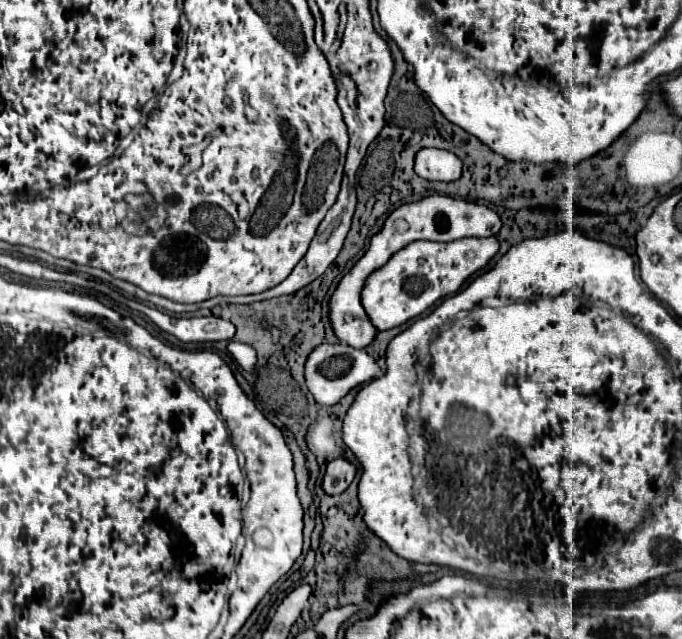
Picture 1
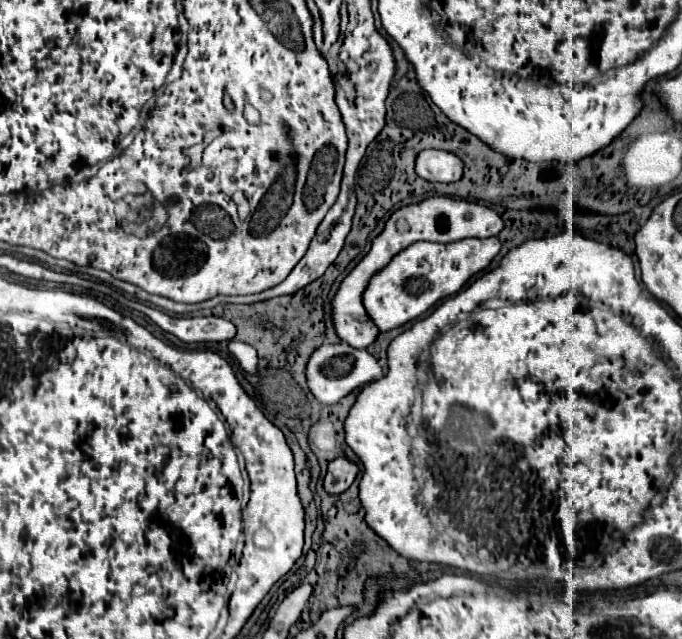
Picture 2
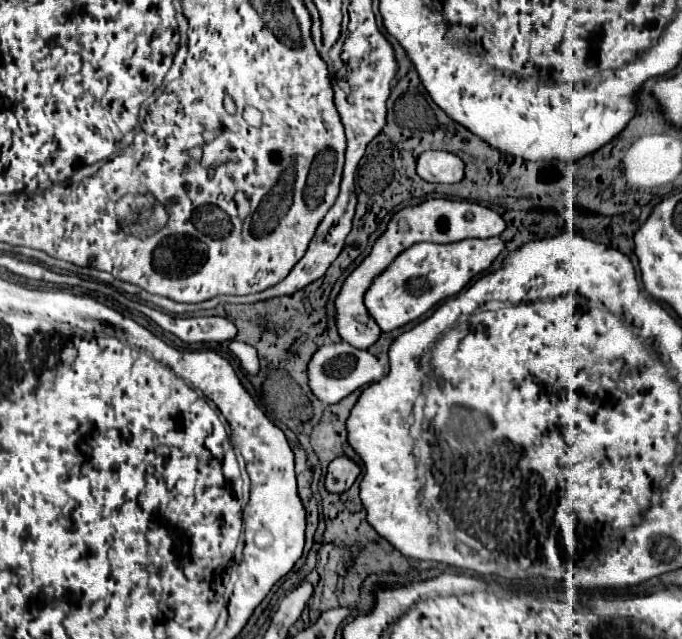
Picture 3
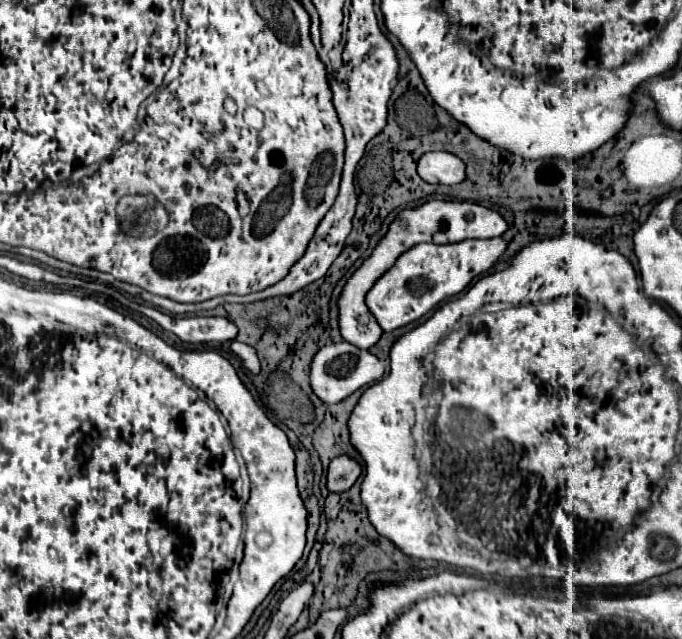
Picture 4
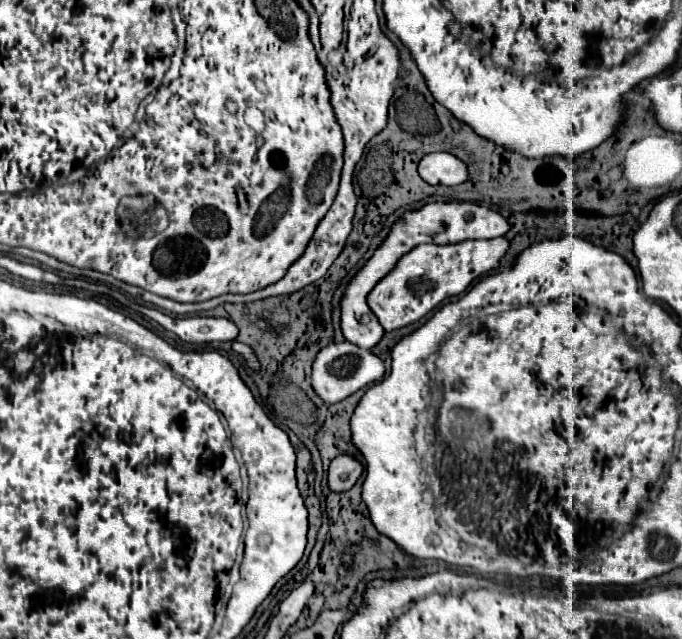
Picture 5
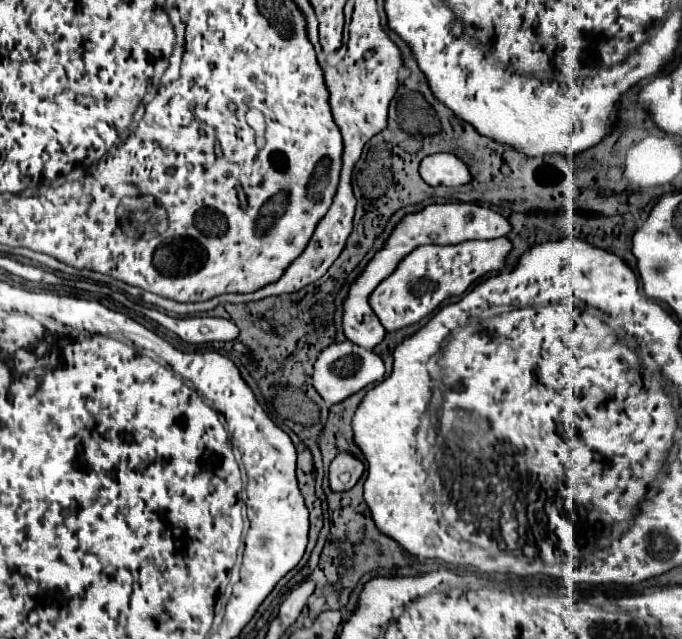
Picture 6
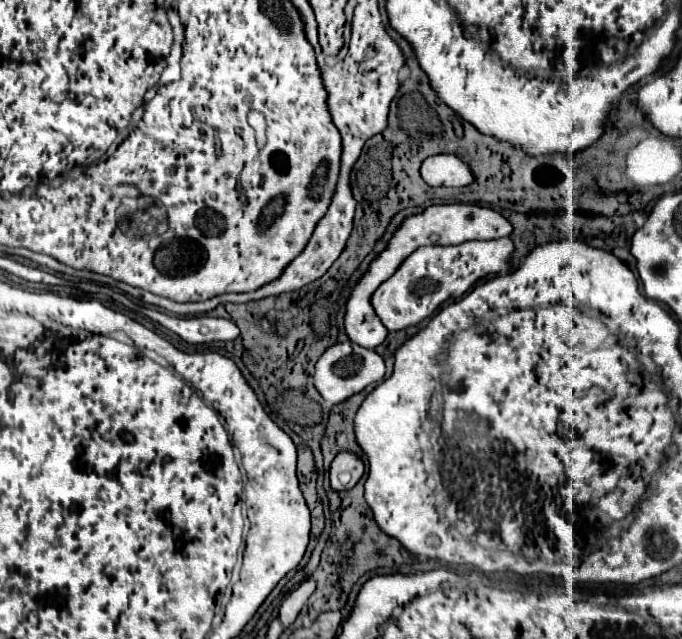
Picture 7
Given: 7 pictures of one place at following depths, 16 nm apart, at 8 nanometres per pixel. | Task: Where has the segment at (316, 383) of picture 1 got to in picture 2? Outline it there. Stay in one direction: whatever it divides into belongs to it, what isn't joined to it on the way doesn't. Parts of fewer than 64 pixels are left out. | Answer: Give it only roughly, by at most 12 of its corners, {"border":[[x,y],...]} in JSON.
{"border":[[322,344],[308,360],[308,388],[322,404],[384,376],[350,344]]}

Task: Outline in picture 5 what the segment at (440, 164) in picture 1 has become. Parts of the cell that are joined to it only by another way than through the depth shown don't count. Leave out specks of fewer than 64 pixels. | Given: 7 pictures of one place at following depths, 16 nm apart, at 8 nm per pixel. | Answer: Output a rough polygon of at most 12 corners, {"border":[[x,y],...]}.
{"border":[[448,152],[426,154],[422,180],[458,186],[470,180],[466,164]]}

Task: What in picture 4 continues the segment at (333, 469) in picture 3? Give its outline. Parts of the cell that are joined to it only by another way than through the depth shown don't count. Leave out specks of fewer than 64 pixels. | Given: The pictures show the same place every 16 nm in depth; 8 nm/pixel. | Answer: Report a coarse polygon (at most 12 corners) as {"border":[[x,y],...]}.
{"border":[[342,454],[330,462],[328,490],[350,490],[362,466]]}

